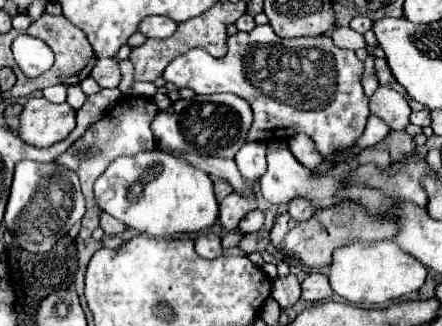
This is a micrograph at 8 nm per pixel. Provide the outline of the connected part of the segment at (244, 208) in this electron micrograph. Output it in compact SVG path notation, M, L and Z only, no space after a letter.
M229 194L221 204L219 204L219 222L225 230L235 230L239 220L257 208L255 198L243 198L239 194Z

